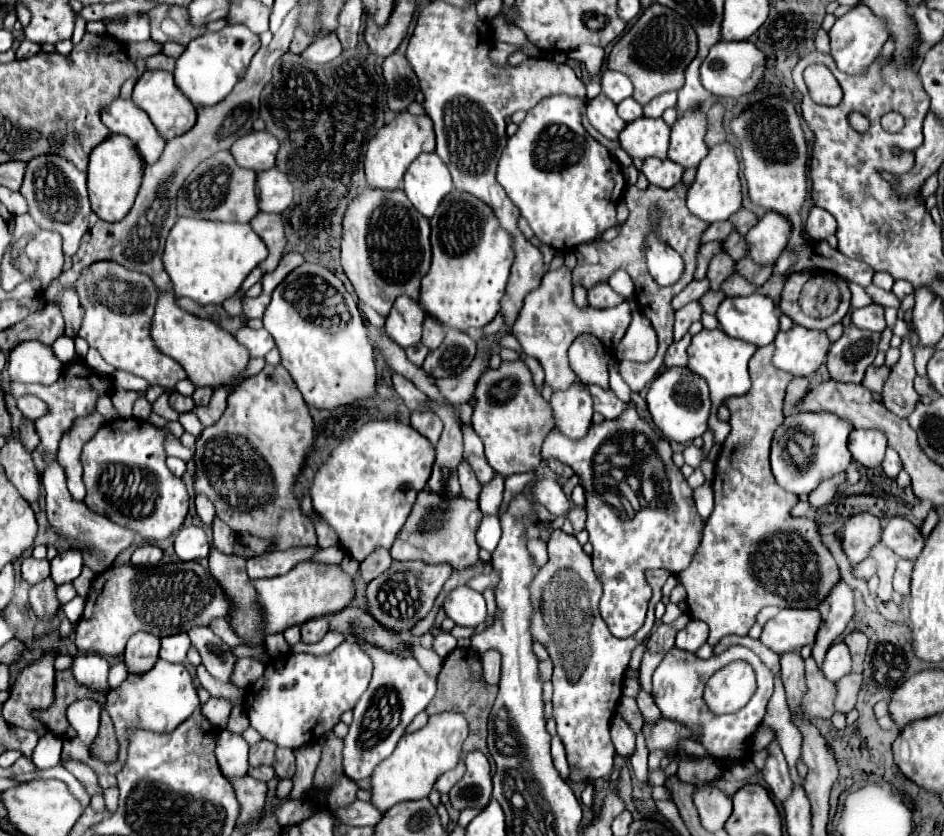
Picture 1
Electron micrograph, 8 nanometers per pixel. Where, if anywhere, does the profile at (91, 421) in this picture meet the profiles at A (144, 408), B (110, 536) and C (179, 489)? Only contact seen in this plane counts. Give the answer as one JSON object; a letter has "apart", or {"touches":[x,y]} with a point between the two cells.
{"A":"apart","B":{"touches":[66,481]},"C":{"touches":[81,463]}}

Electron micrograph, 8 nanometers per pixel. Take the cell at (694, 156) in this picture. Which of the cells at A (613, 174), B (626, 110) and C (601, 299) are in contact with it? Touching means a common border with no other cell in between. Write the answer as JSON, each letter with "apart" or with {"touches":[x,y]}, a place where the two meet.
{"A":"apart","B":"apart","C":"apart"}

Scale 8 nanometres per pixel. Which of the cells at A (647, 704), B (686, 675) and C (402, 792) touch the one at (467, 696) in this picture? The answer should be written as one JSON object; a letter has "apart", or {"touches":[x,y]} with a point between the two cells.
{"A":"apart","B":"apart","C":{"touches":[465,718]}}

